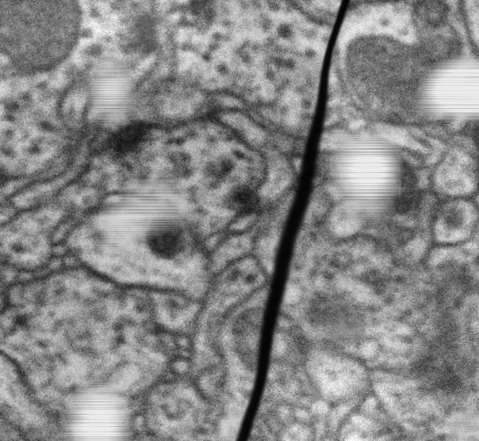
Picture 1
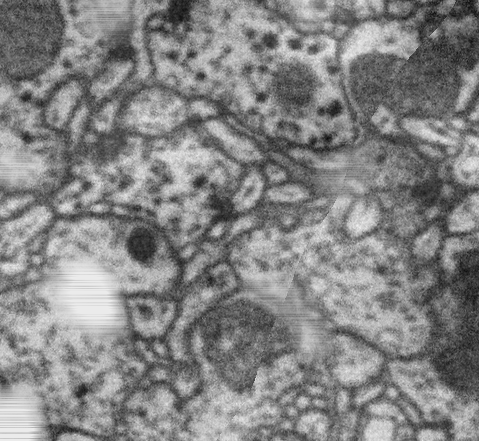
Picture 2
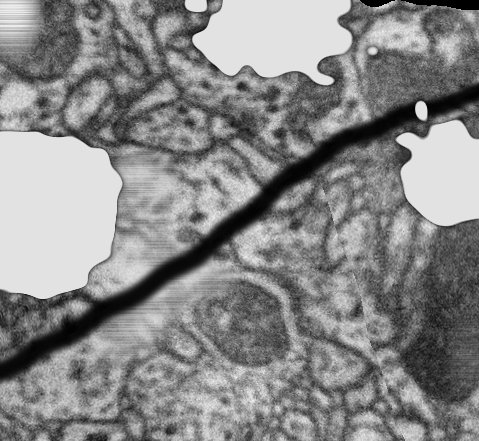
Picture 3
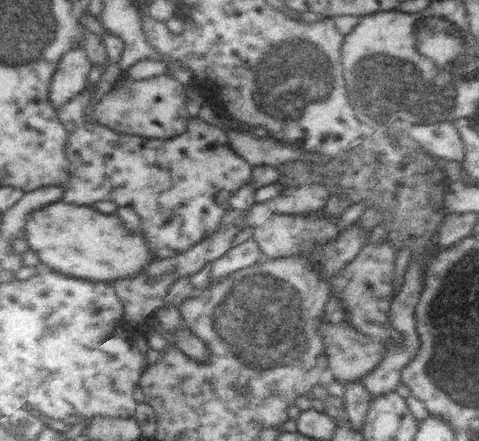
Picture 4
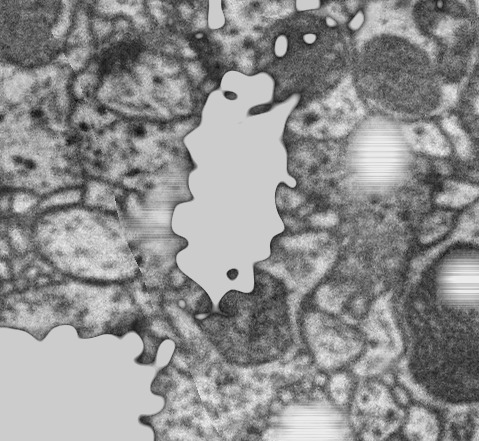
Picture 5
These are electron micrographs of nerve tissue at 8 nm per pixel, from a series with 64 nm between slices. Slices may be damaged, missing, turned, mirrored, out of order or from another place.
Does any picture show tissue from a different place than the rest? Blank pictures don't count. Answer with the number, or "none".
none

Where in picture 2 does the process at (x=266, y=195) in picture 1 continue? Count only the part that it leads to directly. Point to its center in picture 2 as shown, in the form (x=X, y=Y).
(x=248, y=197)

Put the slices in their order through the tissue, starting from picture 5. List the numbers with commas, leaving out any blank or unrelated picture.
5, 4, 3, 2, 1

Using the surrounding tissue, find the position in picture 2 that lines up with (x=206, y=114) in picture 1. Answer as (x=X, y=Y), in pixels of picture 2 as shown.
(x=184, y=122)

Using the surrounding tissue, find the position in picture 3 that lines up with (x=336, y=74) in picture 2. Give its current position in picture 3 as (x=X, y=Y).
(x=351, y=71)

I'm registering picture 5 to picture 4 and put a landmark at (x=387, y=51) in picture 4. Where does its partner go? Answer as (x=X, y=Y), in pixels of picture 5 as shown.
(x=393, y=32)

